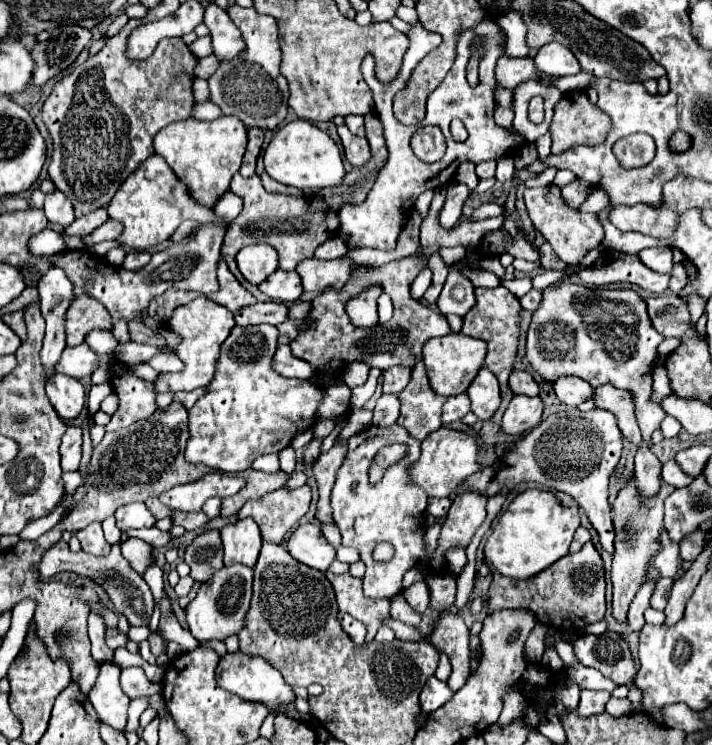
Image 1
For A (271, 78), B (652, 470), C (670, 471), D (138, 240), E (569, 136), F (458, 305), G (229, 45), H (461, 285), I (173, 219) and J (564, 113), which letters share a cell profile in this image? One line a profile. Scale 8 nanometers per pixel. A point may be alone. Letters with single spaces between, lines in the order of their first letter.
A
B
C
D I
E J
F H
G

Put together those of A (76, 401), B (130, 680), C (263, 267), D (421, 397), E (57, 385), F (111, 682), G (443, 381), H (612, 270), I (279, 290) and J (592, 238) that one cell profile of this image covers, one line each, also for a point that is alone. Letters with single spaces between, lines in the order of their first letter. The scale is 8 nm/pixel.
A E
B
C
D
F
G
H
I
J

